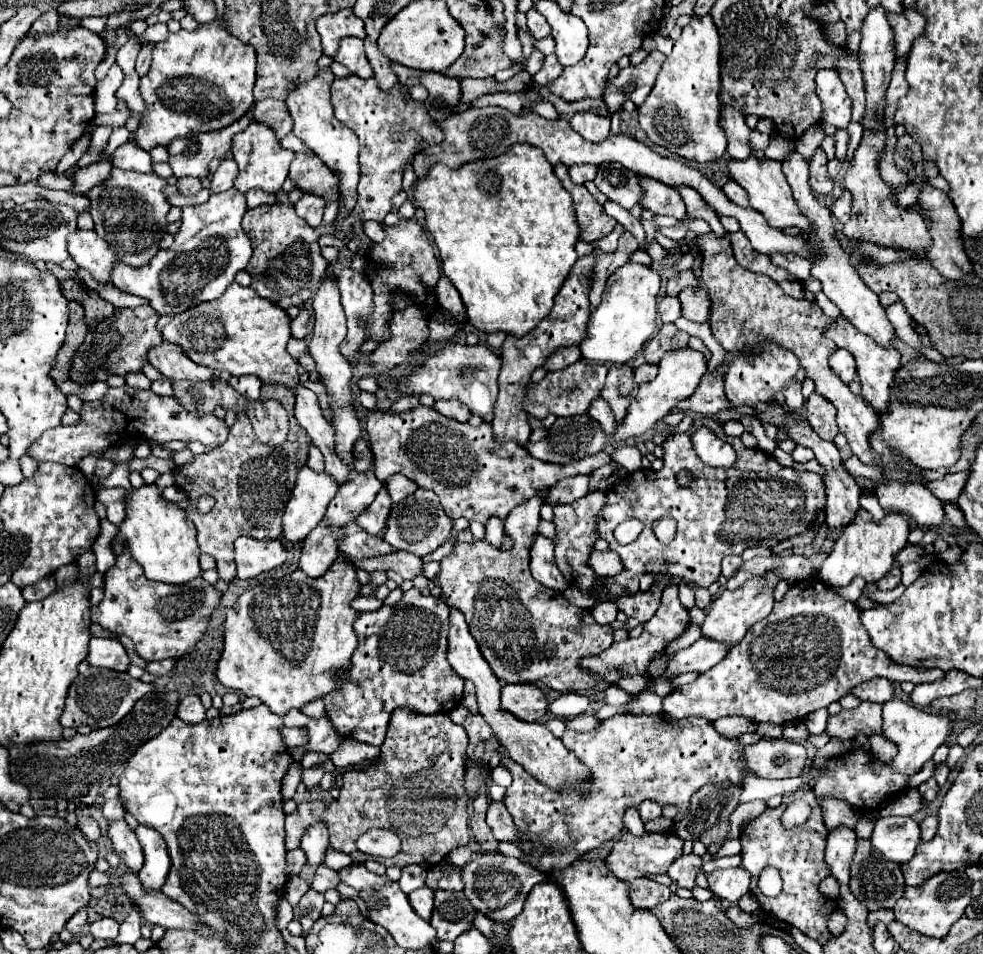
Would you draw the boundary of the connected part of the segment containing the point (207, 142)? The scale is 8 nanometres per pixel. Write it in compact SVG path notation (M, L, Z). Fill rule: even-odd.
M249 115L241 117L237 123L209 133L197 133L191 137L173 139L167 145L169 165L175 177L193 175L205 179L209 173L209 163L213 159L223 159L231 149L233 135L241 133L249 125Z

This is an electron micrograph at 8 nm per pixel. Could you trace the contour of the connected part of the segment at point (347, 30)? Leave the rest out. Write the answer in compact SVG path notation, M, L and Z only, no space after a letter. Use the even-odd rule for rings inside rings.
M341 9L337 13L323 15L317 19L317 33L321 35L323 53L335 57L339 49L339 41L343 37L359 37L365 39L365 29L359 17L353 15L351 9Z

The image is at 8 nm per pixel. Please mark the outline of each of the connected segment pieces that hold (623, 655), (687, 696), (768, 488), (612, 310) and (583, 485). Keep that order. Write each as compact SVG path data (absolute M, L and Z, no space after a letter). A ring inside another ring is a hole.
M663 589L663 597L661 597L661 605L657 609L657 613L653 615L653 619L649 623L645 623L641 637L637 639L625 639L621 643L613 643L609 649L605 649L601 655L589 655L581 659L581 669L587 671L595 683L607 683L607 685L615 685L621 687L625 693L629 695L637 695L645 689L647 681L635 681L635 677L647 677L649 675L649 665L653 663L653 659L665 651L665 647L679 637L689 625L689 611L681 605L679 597L677 597L677 589Z
M809 577L805 581L791 585L787 595L775 603L771 615L755 623L747 631L743 641L729 649L727 657L721 663L701 673L693 683L683 685L675 689L673 693L669 693L663 699L663 711L671 715L673 719L695 715L695 717L707 717L715 721L727 715L741 715L757 723L769 721L775 725L783 725L787 721L803 719L805 715L821 707L829 707L833 701L839 701L843 695L847 695L851 687L855 687L857 683L869 681L873 677L885 677L895 683L901 683L901 681L927 683L933 679L941 679L943 675L945 673L937 669L921 671L915 667L901 667L893 663L883 651L873 647L865 627L861 625L859 609L851 601L839 597L819 577Z
M701 417L693 423L693 427L689 431L673 433L665 439L665 443L663 443L663 469L661 471L655 473L651 469L639 469L639 471L623 477L619 483L615 483L607 491L607 503L601 511L597 531L599 531L599 537L603 537L609 543L609 549L621 557L623 571L613 577L601 577L597 581L597 587L601 591L607 589L609 597L605 597L603 601L617 601L621 595L635 595L637 593L637 579L643 573L653 573L653 575L665 575L665 577L681 577L681 583L685 583L685 585L707 589L711 583L715 583L719 579L721 559L725 555L741 555L745 551L745 547L761 547L761 545L773 547L773 545L805 531L805 527L815 527L813 519L817 515L817 509L823 509L823 507L825 507L825 489L823 489L823 479L819 475L807 473L807 471L797 471L791 467L783 467L773 457L767 457L767 453L763 453L757 447L745 449L741 445L741 439L725 435L723 427L713 417ZM699 425L709 427L717 437L721 437L723 441L727 441L735 449L737 461L733 467L729 467L729 469L709 467L697 457L693 443L691 443L691 435L693 435L693 431L699 429ZM683 469L693 475L693 481L687 487L681 487L677 483L677 473ZM663 515L677 519L677 535L669 545L661 545L655 539L655 535L651 533L651 523ZM629 517L643 521L645 529L633 543L621 545L613 537L613 529L619 523L627 521Z
M625 263L617 269L603 295L601 305L591 313L587 335L581 341L581 359L585 361L609 361L627 363L633 359L643 345L653 337L657 329L657 293L659 293L659 273L647 265Z
M575 475L569 479L563 479L555 483L549 489L549 495L545 497L545 503L551 505L565 505L581 499L589 491L589 475Z

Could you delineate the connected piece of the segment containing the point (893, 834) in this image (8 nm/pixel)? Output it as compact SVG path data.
M881 817L875 823L871 843L885 859L907 863L921 843L919 823L911 817Z

